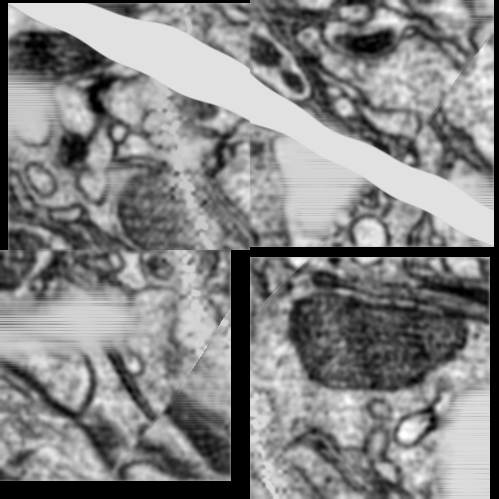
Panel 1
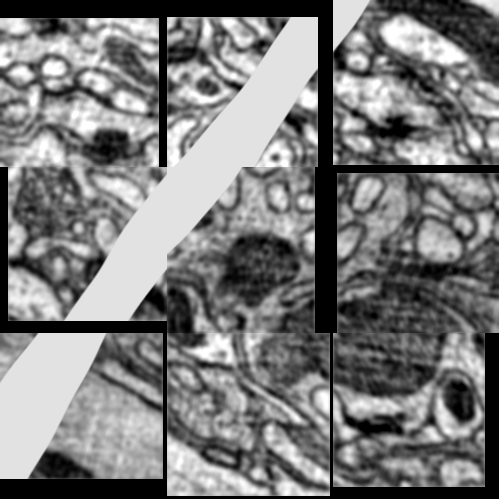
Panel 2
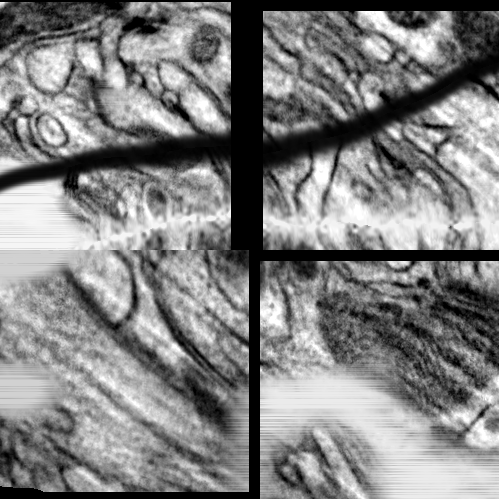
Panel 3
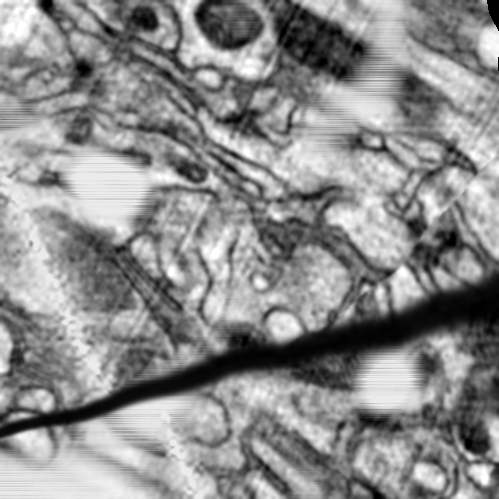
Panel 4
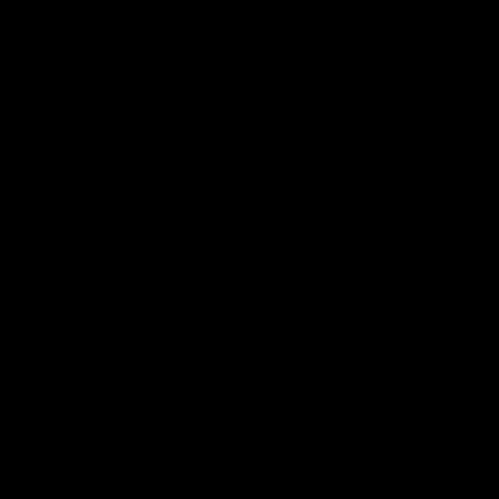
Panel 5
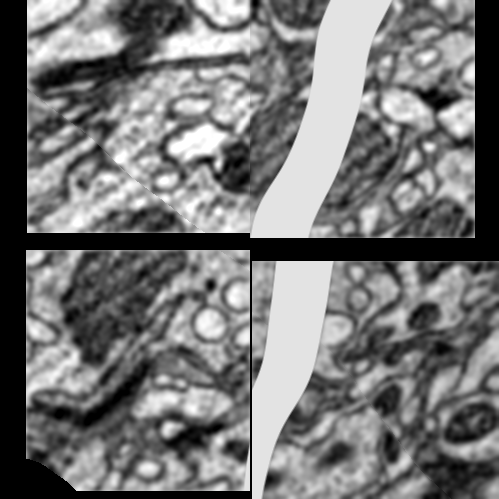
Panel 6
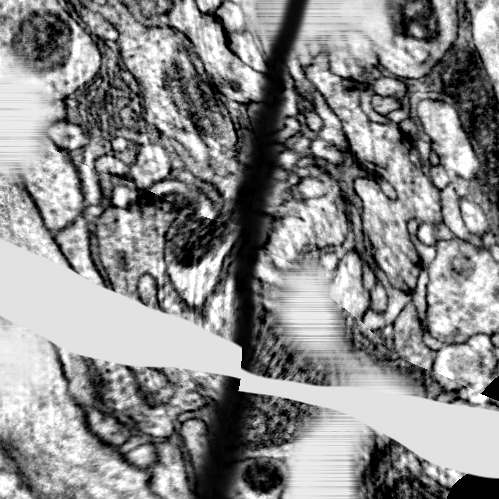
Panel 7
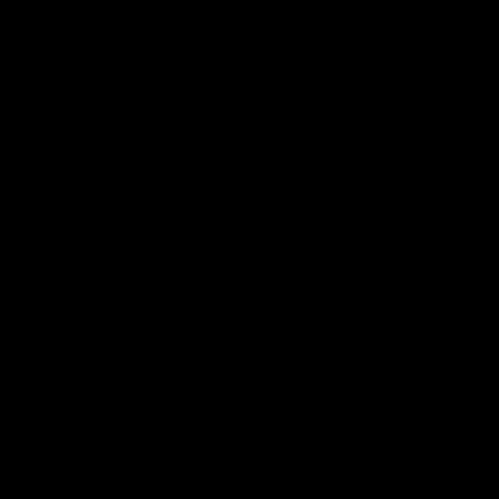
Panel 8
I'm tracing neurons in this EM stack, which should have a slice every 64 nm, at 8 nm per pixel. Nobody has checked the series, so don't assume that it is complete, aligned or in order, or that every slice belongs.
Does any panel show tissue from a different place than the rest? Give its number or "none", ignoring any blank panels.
none

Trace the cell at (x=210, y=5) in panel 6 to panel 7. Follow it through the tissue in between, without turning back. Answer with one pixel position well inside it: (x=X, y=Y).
(x=42, y=162)

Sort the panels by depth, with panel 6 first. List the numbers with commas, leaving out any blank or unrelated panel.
6, 1, 3, 4, 7, 2

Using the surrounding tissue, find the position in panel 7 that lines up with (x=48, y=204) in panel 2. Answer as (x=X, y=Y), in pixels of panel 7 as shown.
(x=104, y=109)

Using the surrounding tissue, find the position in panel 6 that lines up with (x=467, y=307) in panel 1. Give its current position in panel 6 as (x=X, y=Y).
(x=115, y=389)

